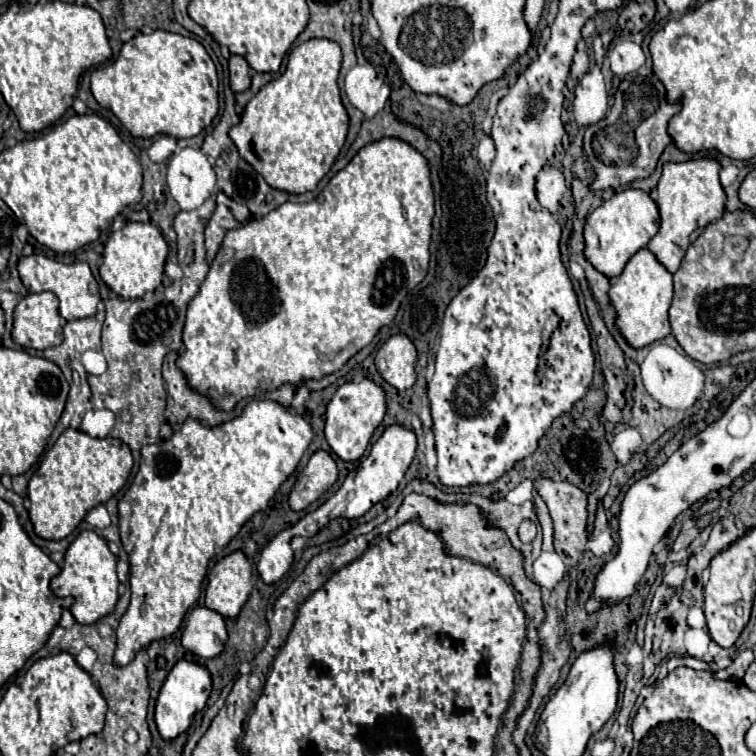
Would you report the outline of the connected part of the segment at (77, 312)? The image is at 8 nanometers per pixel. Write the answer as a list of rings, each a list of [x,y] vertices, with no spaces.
[[[24,256],[18,262],[18,274],[22,284],[28,288],[28,292],[44,292],[50,290],[60,298],[60,316],[66,320],[74,318],[88,318],[96,314],[96,306],[100,302],[98,294],[98,282],[92,276],[90,268],[86,262],[76,262],[76,264],[62,264],[56,260],[50,260],[46,256]]]

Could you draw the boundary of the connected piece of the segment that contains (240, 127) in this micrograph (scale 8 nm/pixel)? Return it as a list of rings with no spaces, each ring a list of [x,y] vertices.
[[[314,38],[298,44],[290,56],[284,74],[268,82],[244,108],[240,124],[236,124],[228,136],[238,148],[238,154],[258,172],[262,178],[276,190],[288,194],[304,194],[316,190],[318,182],[332,168],[340,148],[344,146],[348,132],[348,114],[340,100],[338,74],[340,74],[342,52],[340,46],[332,40]]]

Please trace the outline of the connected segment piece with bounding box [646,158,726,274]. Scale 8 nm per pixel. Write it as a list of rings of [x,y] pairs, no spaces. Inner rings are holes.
[[[698,158],[688,162],[668,162],[664,164],[662,178],[656,188],[656,204],[660,210],[660,230],[648,242],[648,250],[658,258],[658,262],[674,274],[684,260],[688,246],[702,234],[702,230],[720,220],[724,214],[726,194],[718,180],[720,164],[712,158]]]

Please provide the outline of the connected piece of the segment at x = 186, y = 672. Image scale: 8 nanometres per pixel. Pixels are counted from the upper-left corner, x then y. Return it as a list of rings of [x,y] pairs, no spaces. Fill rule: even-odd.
[[[186,658],[178,660],[176,666],[166,676],[162,690],[158,694],[158,700],[156,700],[154,720],[156,720],[156,726],[160,730],[160,736],[164,740],[172,740],[178,734],[182,734],[192,724],[194,714],[206,706],[210,690],[212,690],[212,678],[210,678],[210,672],[206,666],[202,666],[198,662],[190,662]]]

